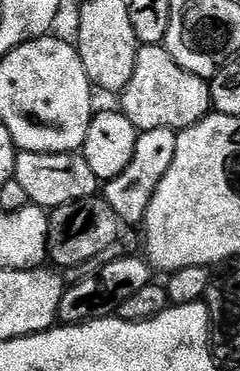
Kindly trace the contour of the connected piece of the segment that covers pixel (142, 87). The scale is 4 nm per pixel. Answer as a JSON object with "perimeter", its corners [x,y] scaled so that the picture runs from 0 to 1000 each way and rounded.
{"perimeter":[[[675,119],[579,121],[567,167],[550,183],[550,210],[500,245],[500,264],[504,307],[533,313],[533,323],[550,323],[579,356],[650,345],[754,356],[838,329],[883,296],[875,221],[750,183],[750,173],[717,162],[717,151]]]}

